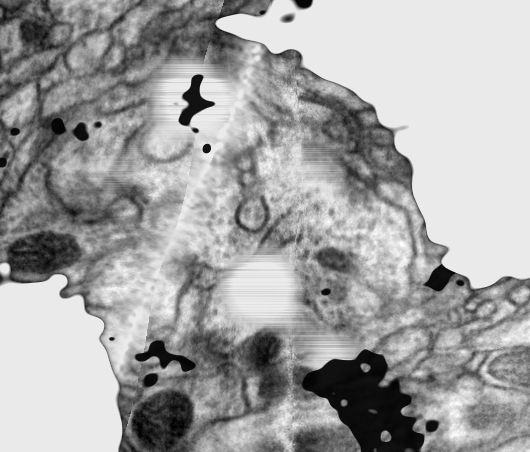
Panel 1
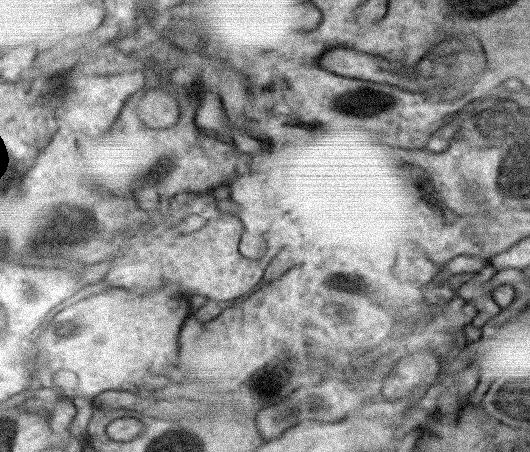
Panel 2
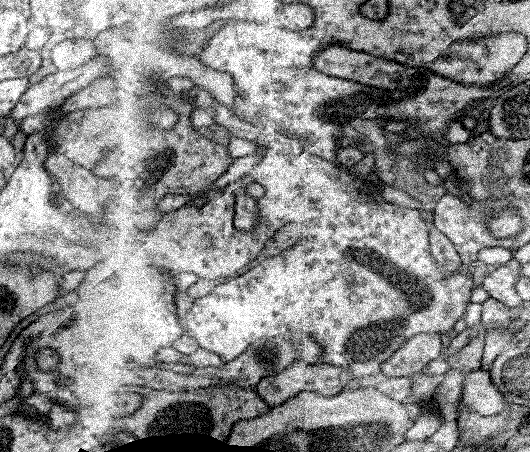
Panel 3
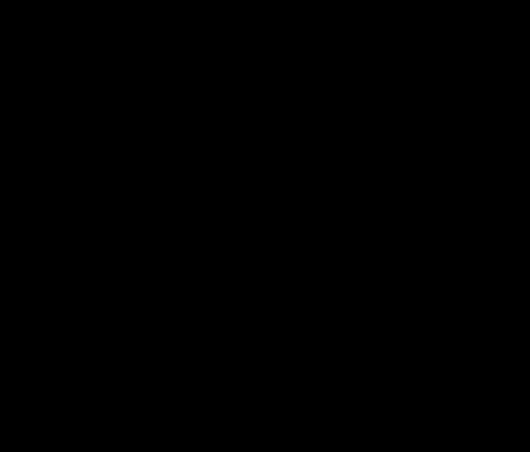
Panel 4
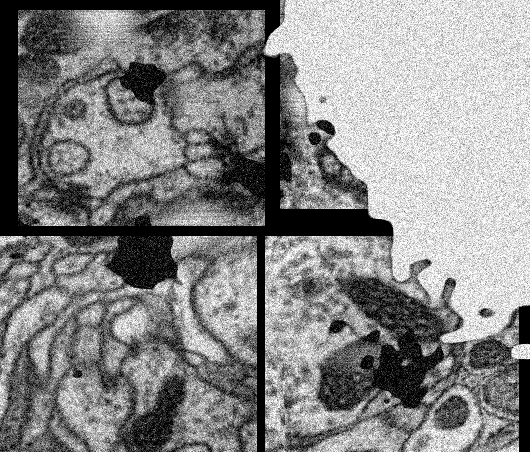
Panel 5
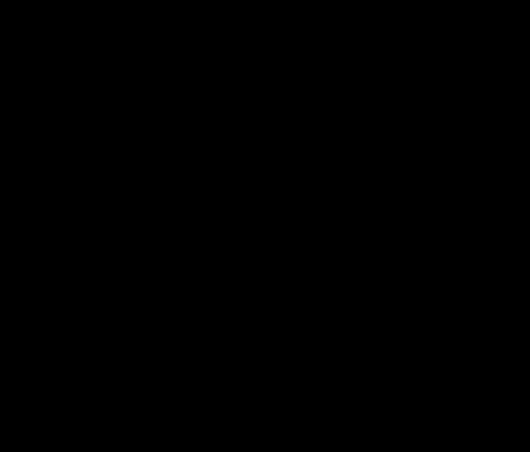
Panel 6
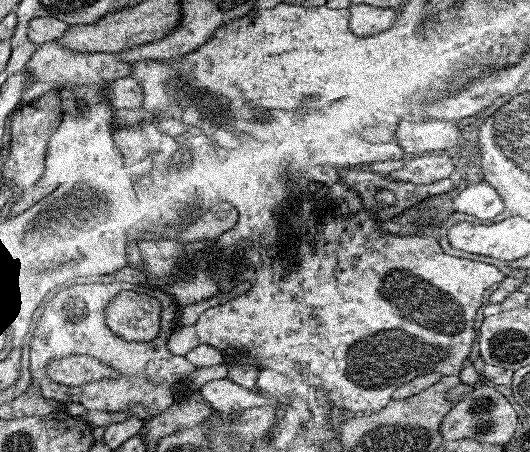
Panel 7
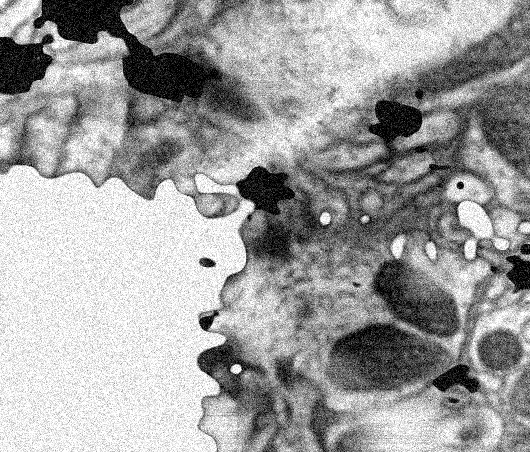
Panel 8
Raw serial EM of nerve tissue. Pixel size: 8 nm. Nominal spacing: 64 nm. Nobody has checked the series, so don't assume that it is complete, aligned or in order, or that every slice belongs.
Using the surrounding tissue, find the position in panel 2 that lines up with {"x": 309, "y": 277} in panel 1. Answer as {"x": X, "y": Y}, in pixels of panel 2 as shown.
{"x": 315, "y": 302}

